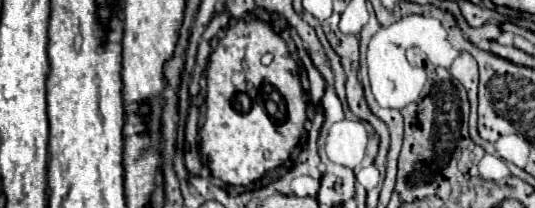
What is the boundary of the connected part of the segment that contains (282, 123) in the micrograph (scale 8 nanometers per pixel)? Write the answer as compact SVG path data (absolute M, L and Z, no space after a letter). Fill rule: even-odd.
M240 19L226 31L226 37L220 39L218 47L212 51L206 79L206 121L200 131L200 153L202 161L210 167L212 177L222 179L226 185L250 185L260 181L268 171L282 167L298 145L308 121L308 103L300 85L298 65L292 59L284 39L262 21L246 23ZM266 53L274 55L270 65L262 65L262 57Z

